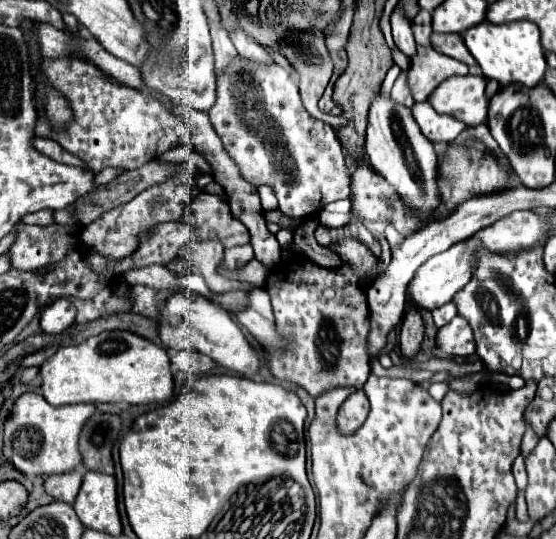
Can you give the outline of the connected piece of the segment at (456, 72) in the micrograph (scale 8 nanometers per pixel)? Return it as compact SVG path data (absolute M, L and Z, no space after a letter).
M417 46L409 66L409 88L415 102L425 102L429 92L449 76L465 76L467 66L455 58L435 52L429 46Z

